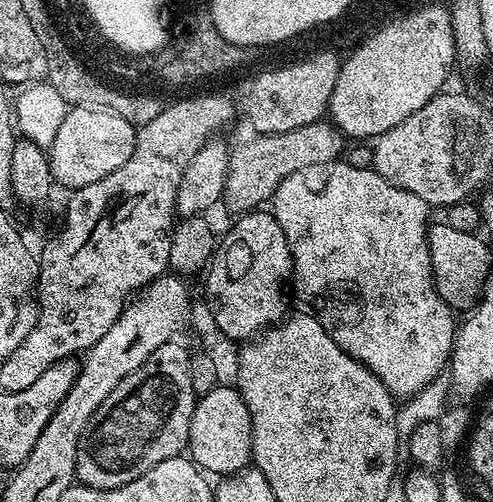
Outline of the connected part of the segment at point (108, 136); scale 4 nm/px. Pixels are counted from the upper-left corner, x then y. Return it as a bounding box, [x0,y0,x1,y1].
[49,105,136,192]

